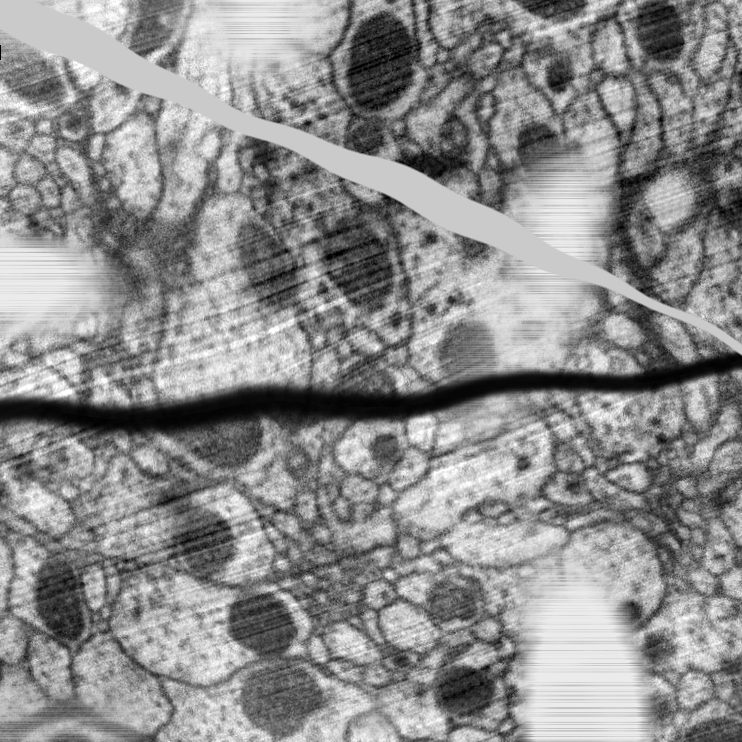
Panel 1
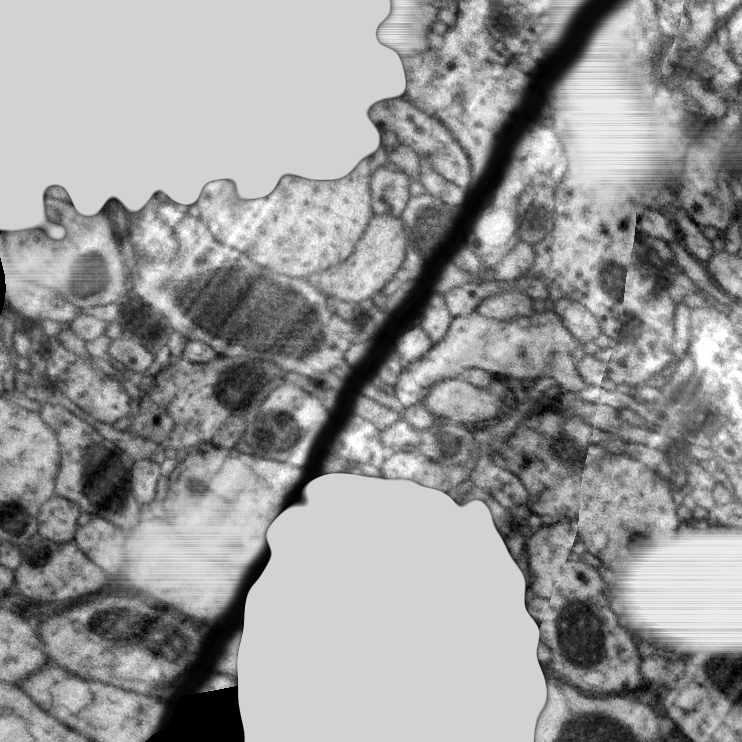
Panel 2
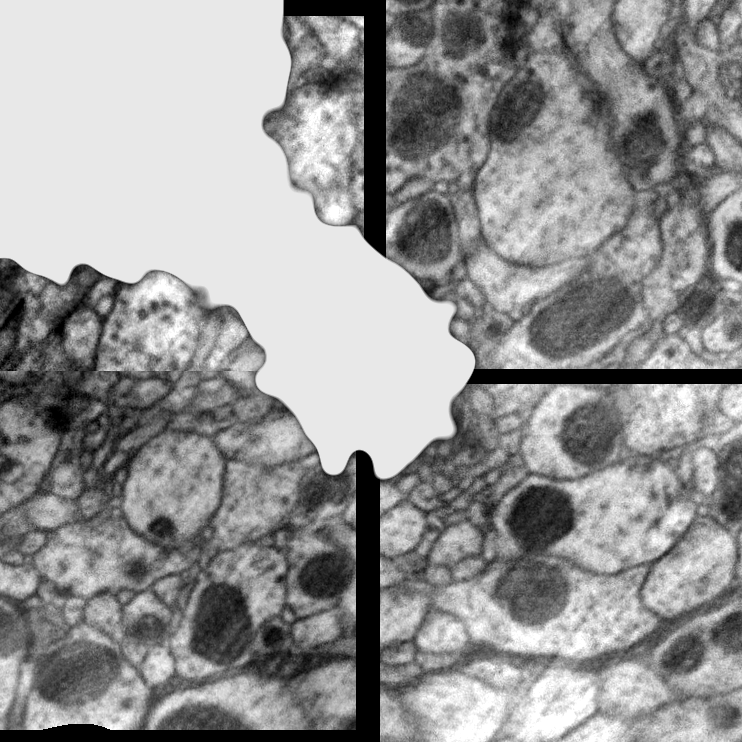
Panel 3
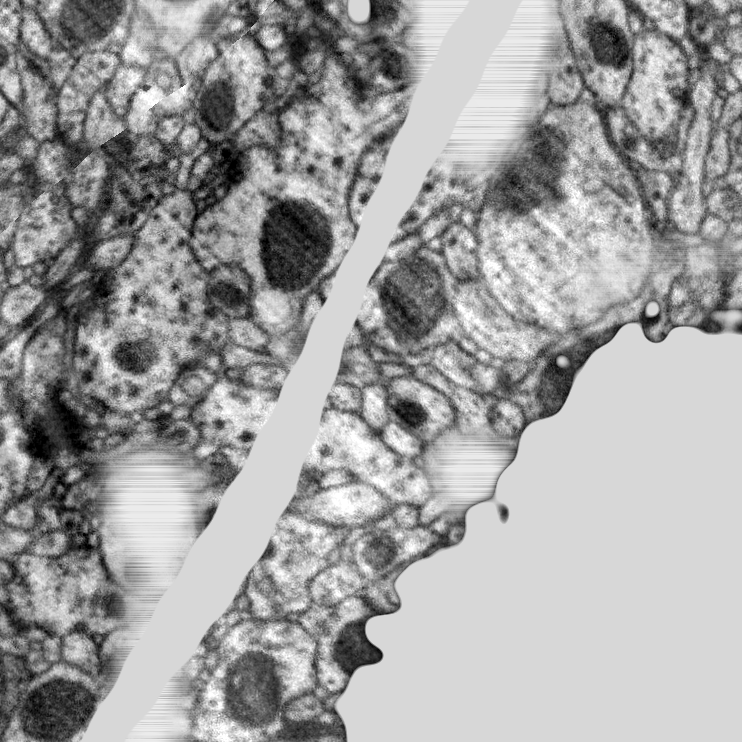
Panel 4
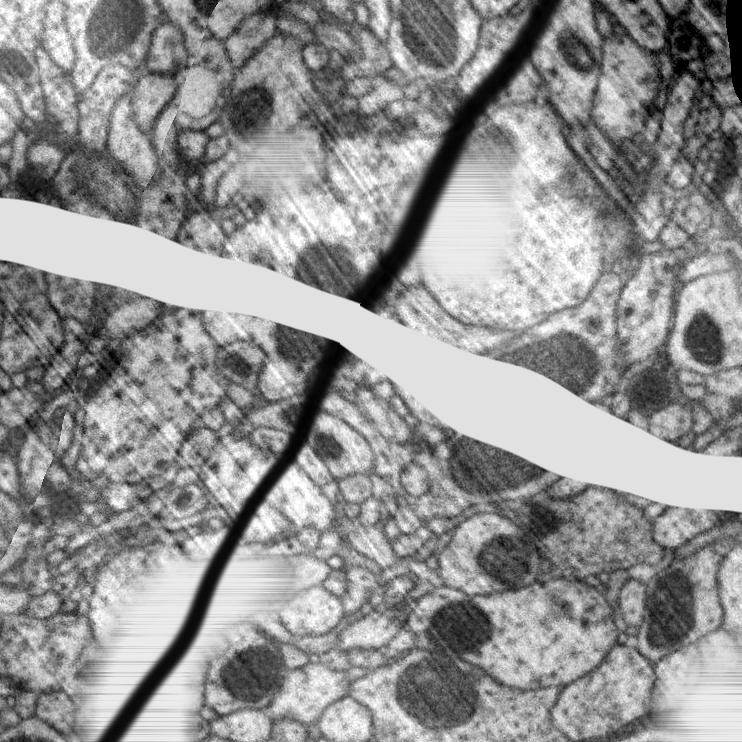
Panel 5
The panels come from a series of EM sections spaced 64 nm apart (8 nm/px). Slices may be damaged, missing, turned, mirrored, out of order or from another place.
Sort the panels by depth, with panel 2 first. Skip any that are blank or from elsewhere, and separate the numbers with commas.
2, 4, 5, 1, 3

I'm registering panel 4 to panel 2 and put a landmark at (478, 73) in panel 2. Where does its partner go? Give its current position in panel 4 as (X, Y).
(331, 108)

